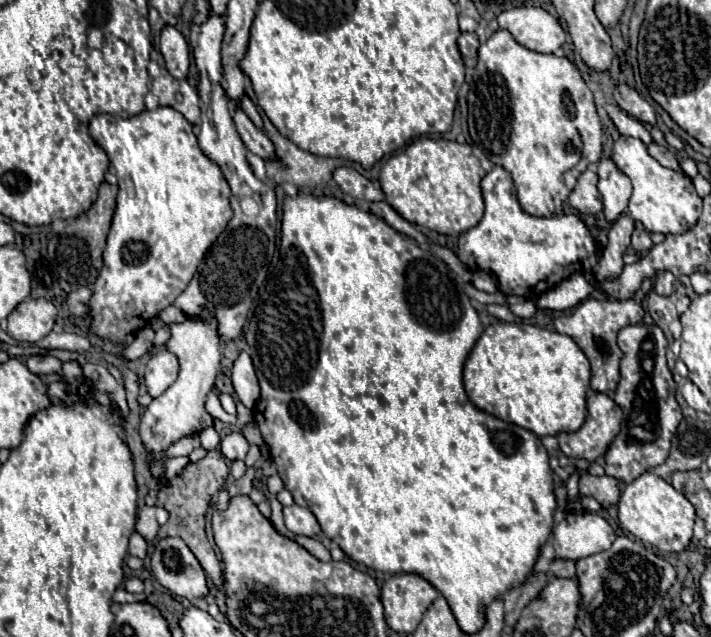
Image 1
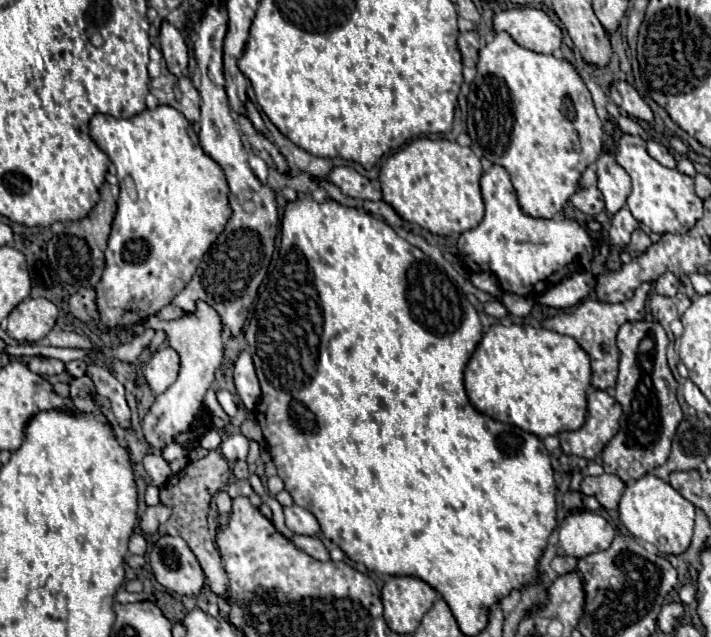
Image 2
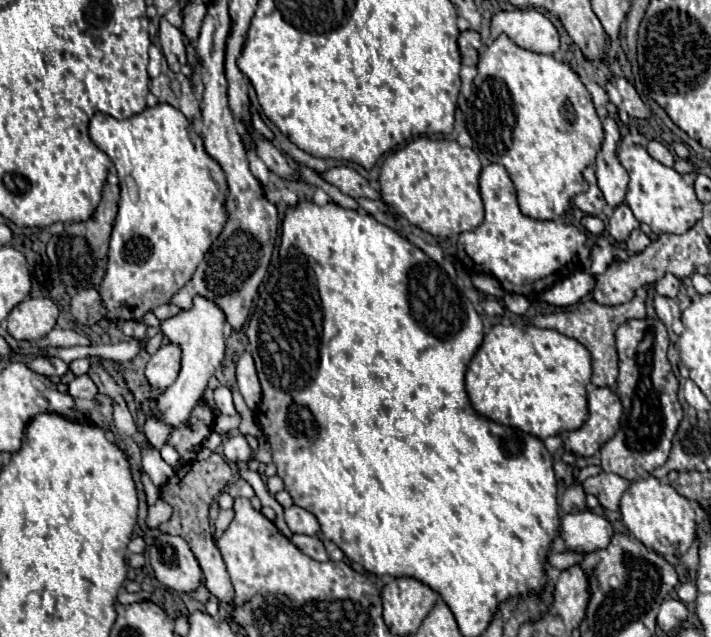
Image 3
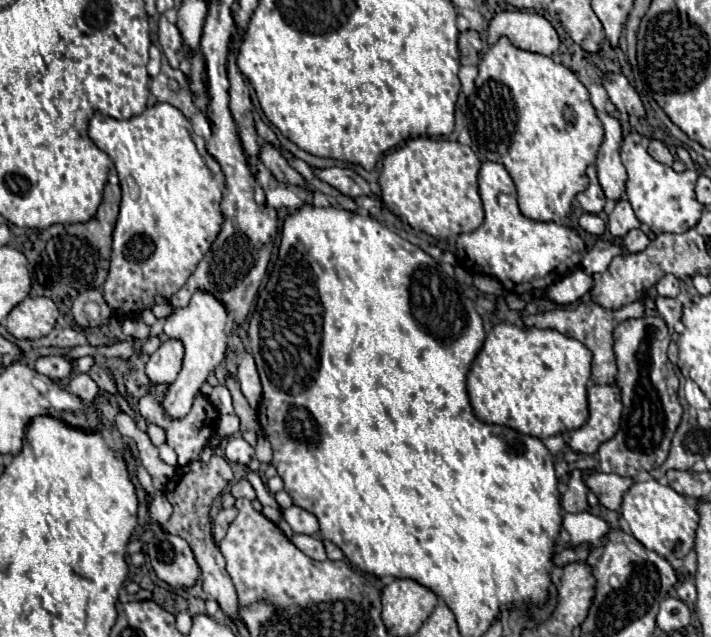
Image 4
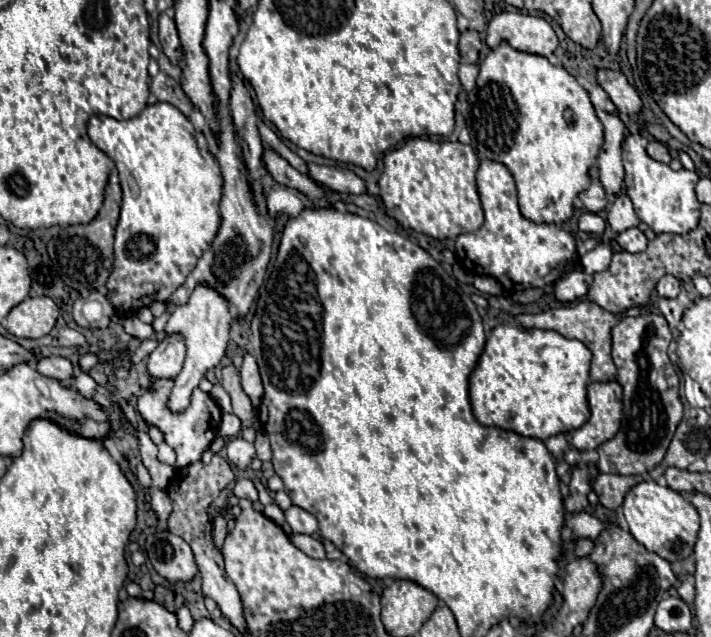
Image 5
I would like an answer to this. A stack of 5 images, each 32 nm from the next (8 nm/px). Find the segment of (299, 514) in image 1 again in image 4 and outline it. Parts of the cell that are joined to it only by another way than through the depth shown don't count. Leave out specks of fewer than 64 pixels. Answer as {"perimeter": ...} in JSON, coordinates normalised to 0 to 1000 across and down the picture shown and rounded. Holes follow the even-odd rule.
{"perimeter":[[[408,794],[399,801],[399,816],[408,823],[408,829],[419,838],[444,838],[447,835],[447,816],[442,807],[419,797],[419,794]]]}

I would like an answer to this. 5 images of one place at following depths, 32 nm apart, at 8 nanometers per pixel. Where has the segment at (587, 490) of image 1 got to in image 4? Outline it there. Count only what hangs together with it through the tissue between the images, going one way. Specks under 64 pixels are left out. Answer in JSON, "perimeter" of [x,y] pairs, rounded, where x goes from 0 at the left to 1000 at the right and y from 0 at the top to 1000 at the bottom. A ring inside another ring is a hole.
{"perimeter":[[[838,741],[824,754],[824,760],[841,779],[847,794],[852,794],[855,801],[869,801],[875,791],[878,772],[892,760],[892,754],[869,747],[869,744]]]}

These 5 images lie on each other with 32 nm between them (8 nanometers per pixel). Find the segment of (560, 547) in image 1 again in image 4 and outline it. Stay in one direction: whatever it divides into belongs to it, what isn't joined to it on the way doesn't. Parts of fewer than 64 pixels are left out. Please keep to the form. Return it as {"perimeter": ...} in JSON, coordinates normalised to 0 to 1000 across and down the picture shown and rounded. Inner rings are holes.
{"perimeter":[[[813,804],[793,810],[793,829],[802,835],[802,857],[827,851],[833,860],[838,860],[838,854],[850,848],[850,835],[855,835],[858,826],[830,804]]]}

